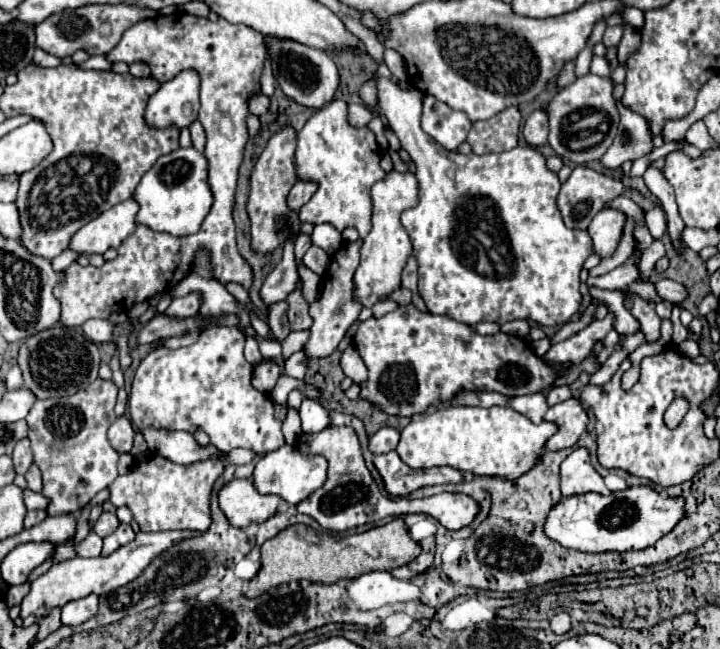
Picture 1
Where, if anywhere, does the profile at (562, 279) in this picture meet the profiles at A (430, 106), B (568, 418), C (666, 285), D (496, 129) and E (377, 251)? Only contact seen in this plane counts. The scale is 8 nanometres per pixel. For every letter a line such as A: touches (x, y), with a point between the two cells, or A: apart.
A: touches (429, 134)
B: apart
C: apart
D: touches (493, 152)
E: touches (409, 208)

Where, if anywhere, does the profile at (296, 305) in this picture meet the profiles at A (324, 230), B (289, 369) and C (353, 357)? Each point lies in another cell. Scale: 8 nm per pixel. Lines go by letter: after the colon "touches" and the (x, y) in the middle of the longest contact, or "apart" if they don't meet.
A: apart
B: touches (310, 316)
C: apart

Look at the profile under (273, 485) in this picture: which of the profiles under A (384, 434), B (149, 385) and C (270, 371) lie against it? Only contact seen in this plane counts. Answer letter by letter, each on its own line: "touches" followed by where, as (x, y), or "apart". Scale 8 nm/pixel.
A: apart
B: touches (272, 450)
C: apart

